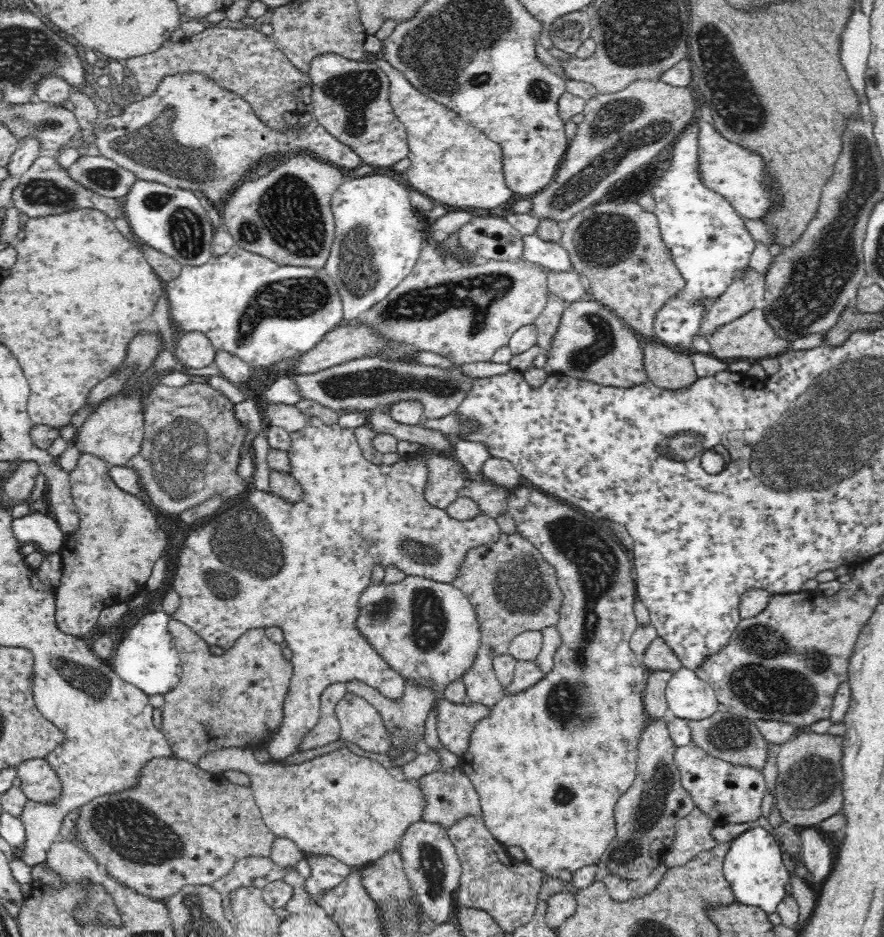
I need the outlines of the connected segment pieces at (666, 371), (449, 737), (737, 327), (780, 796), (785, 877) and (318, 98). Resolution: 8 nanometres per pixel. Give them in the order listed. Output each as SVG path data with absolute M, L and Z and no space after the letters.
M643 340L643 365L648 380L666 390L690 386L699 377L690 352L673 349L657 340Z
M448 700L435 703L436 728L441 743L458 758L466 752L469 736L476 723L489 715L486 705L454 704Z
M762 309L750 310L731 323L724 324L716 328L710 336L704 336L711 346L711 352L714 357L724 360L724 358L735 358L736 360L745 360L746 358L766 358L778 356L785 351L790 341L780 338L772 325L766 320L766 315Z
M813 731L798 733L778 746L778 775L775 798L783 820L798 829L817 827L843 807L843 768L841 758L843 737L817 734Z
M756 824L728 843L730 848L726 852L722 871L732 887L735 900L745 906L762 908L768 916L776 912L780 901L787 895L786 886L790 882L790 873L782 863L781 845L776 841L776 836Z
M324 53L311 60L309 76L313 85L312 116L360 156L363 163L389 167L408 156L408 133L392 110L388 76L369 56L359 61Z

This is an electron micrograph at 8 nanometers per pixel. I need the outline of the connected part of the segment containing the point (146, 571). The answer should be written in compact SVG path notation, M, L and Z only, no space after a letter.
M84 452L76 468L69 472L71 496L80 524L76 532L65 538L59 552L64 572L60 586L55 591L55 619L60 631L75 637L83 637L92 632L92 628L98 625L99 614L104 608L127 602L144 590L152 568L162 556L168 542L166 532L158 527L149 501L144 495L132 495L118 488L109 475L109 467L104 460Z

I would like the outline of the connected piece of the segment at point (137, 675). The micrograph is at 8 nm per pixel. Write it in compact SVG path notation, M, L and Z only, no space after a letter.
M164 611L145 614L128 630L128 634L120 640L116 652L113 652L112 670L148 696L171 692L181 677L181 660L172 643L172 635L168 629L169 620L170 616Z

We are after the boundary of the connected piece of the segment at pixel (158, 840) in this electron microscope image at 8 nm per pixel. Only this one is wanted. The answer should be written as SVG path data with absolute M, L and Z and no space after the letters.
M176 757L152 758L141 768L136 788L96 797L79 808L76 838L103 871L125 887L156 901L167 900L184 886L211 885L227 875L238 859L270 857L276 835L266 826L253 790Z

